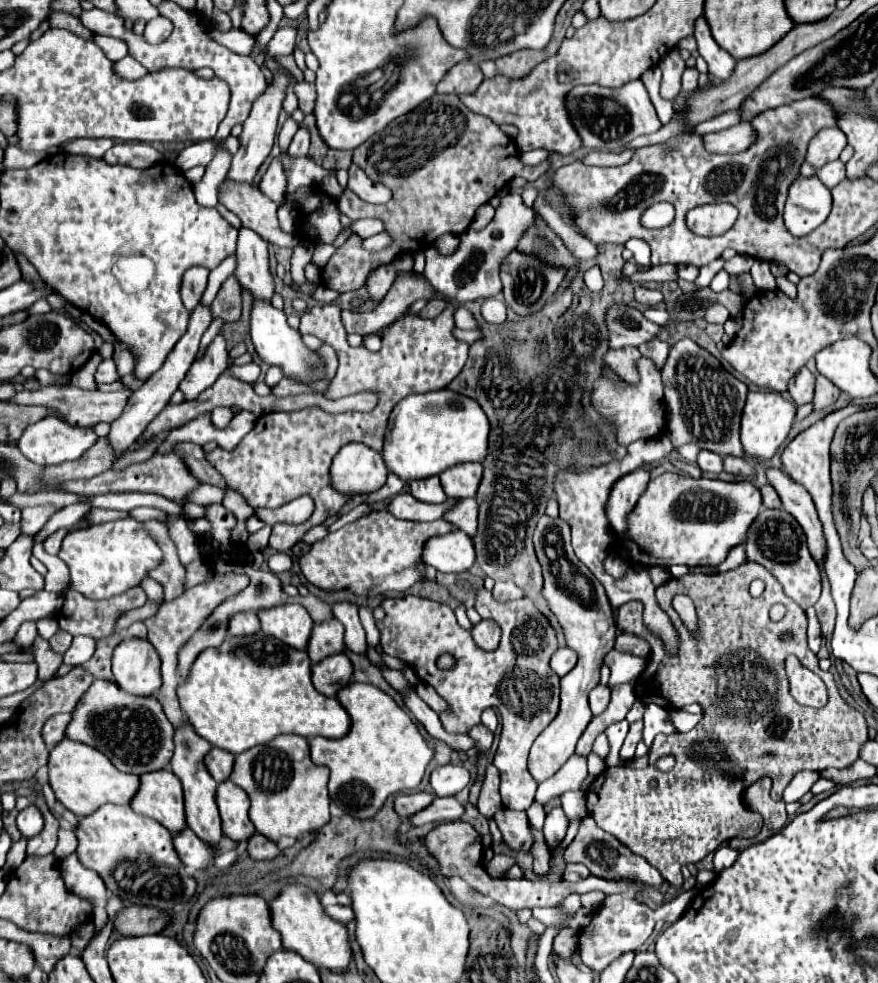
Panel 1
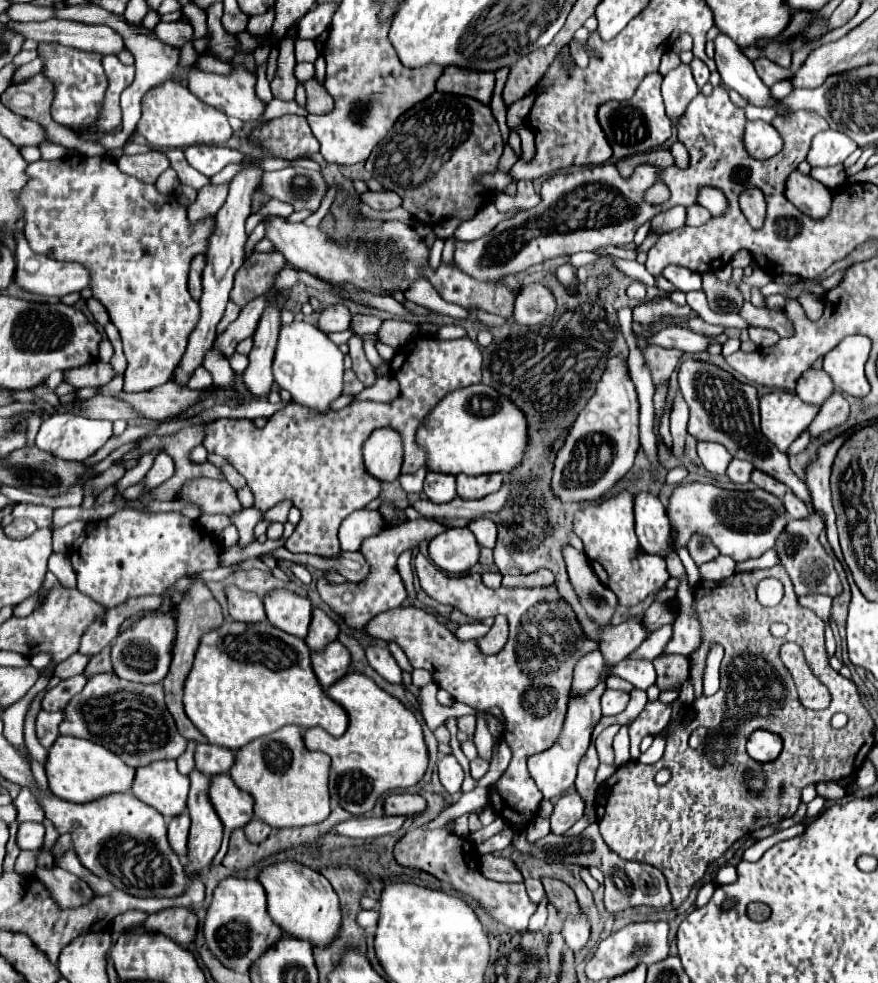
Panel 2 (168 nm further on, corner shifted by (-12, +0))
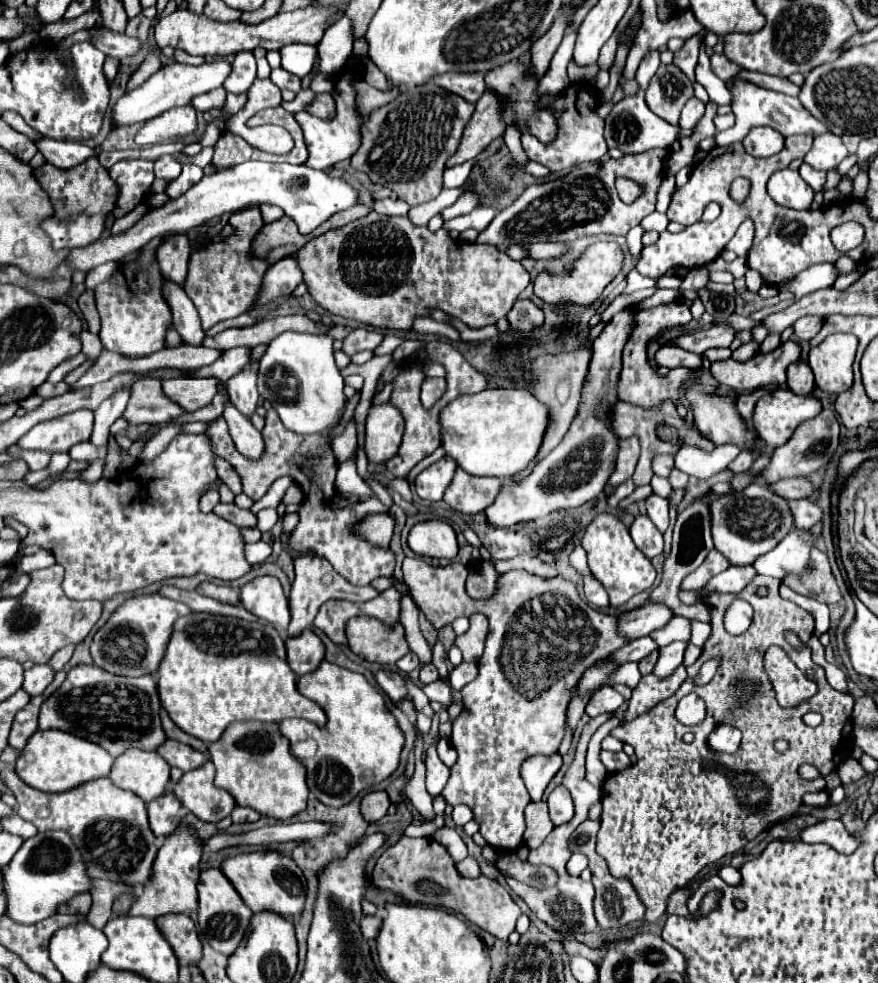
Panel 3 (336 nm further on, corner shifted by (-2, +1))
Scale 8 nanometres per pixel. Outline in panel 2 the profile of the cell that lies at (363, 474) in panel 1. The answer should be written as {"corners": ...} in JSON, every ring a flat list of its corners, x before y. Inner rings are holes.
{"corners":[[377,429,363,443,363,465,379,481,395,481,401,473,403,445,393,429]]}

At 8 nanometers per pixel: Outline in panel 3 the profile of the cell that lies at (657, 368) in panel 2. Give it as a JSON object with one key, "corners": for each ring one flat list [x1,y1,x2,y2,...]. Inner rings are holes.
{"corners":[[663,346,657,354,655,354,655,362,659,366,667,366,667,368,679,368,679,366,687,366,687,368,701,368,703,358,699,354,687,352,683,348,677,346]]}

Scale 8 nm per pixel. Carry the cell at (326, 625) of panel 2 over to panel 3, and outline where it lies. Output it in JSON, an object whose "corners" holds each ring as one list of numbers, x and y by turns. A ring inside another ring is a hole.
{"corners":[[313,552,295,556,293,566,295,566,295,580,293,580,293,584,291,584,291,594,289,594,291,624,289,624,287,636,297,636,297,634,301,634,305,628,309,628,309,626,313,624,313,618,317,616,321,604,327,602,327,600,365,602,365,600,371,600,371,598,375,598,375,596,379,594,373,586,354,586,353,584,349,584,347,580,343,580,343,576,339,576,339,574,333,570,333,566,331,566,325,558,313,554]]}

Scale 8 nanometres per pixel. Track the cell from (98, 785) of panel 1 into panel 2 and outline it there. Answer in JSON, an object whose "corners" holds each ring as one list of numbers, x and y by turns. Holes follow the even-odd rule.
{"corners":[[61,735,55,741,55,745,49,749,45,771,47,771,51,793,71,803,91,803,105,795,127,793,135,781,133,779,135,769,127,767,115,753,87,739,65,737,65,735]]}

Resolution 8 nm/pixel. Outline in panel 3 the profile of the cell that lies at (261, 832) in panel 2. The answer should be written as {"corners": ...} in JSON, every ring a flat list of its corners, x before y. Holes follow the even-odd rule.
{"corners":[[235,806,235,810,231,812,231,818,235,824,241,824,241,822,255,822,261,818,261,814,253,808,243,808,243,806]]}

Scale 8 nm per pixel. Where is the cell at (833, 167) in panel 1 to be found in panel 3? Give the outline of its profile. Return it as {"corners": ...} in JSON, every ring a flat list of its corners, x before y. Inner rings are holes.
{"corners":[[803,164,803,166,799,168,799,174,801,174,801,178,803,178,813,190,821,190,823,184,825,184,825,172,819,172,819,170,815,170,815,168,809,168,809,164]]}

